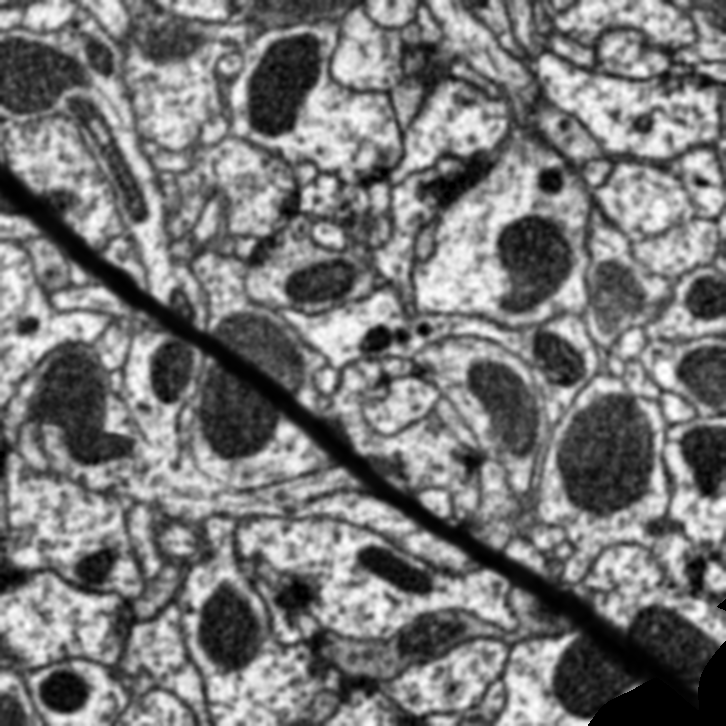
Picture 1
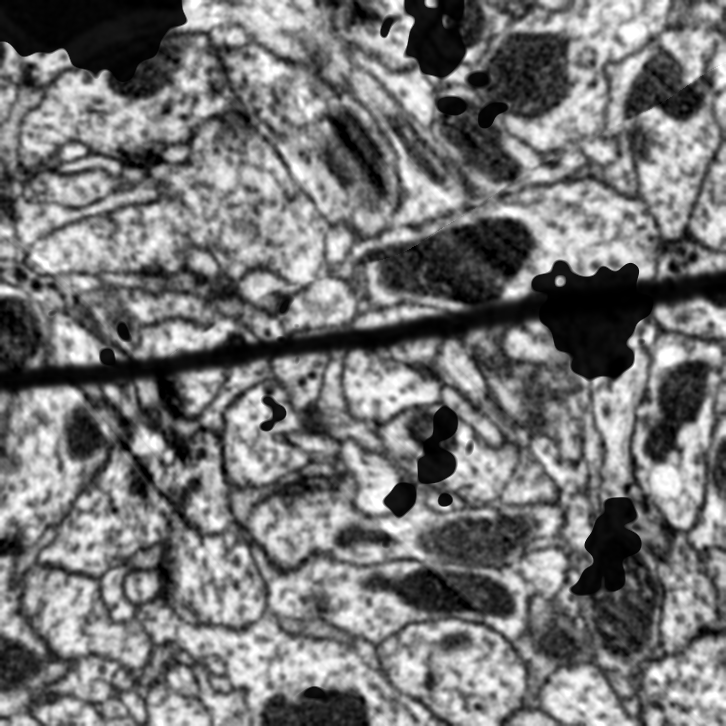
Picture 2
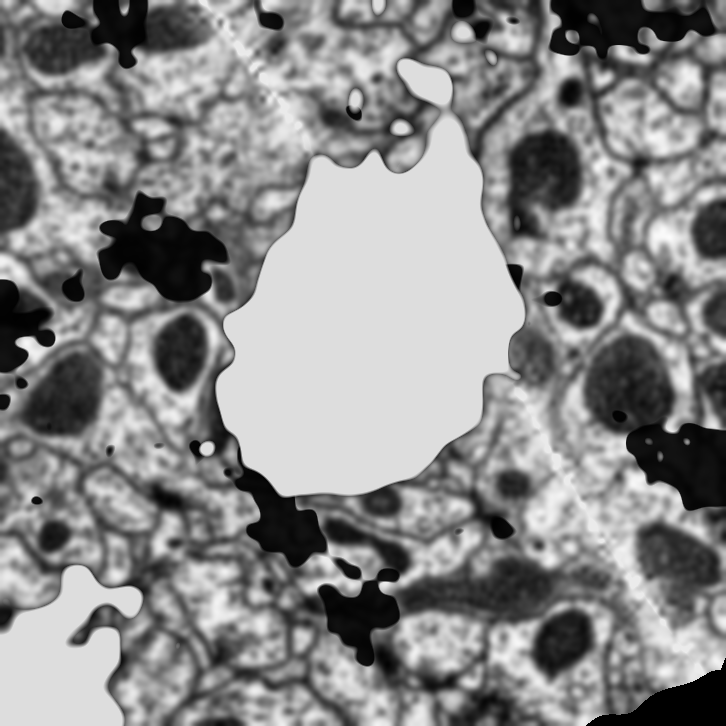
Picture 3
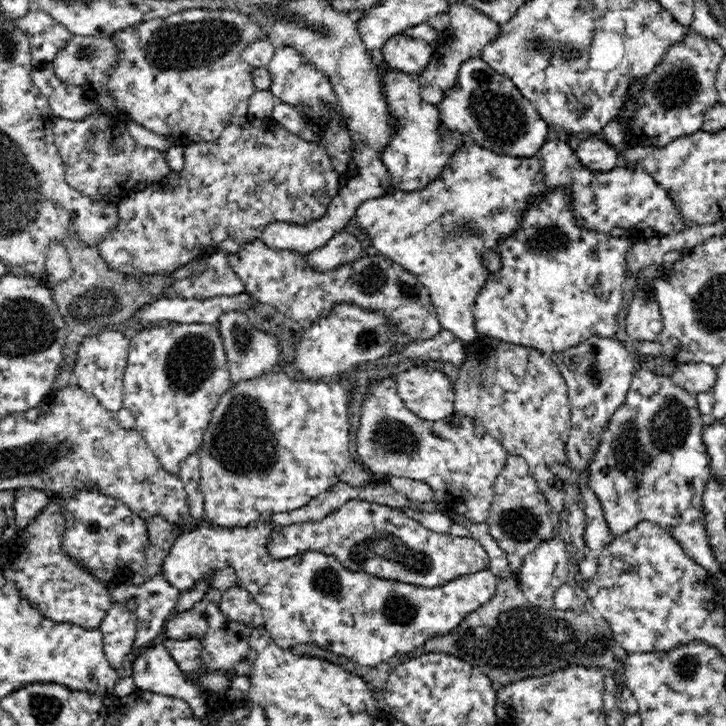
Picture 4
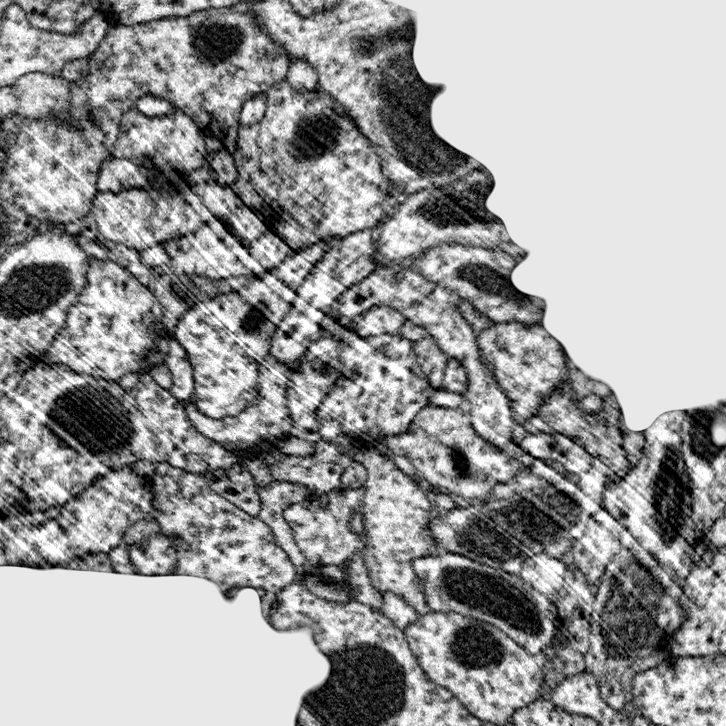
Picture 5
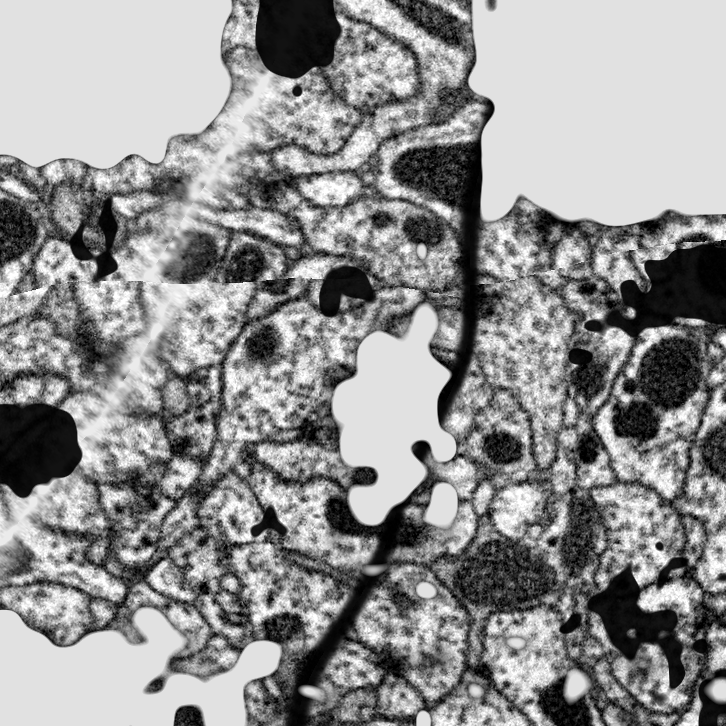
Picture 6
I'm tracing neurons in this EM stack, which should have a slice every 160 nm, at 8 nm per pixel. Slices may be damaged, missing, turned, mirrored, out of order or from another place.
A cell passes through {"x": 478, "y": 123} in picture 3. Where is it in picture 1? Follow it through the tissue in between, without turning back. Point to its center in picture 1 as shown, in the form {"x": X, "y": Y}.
{"x": 415, "y": 202}

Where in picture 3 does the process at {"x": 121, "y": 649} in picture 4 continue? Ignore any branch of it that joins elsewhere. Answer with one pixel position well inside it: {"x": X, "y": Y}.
{"x": 119, "y": 566}

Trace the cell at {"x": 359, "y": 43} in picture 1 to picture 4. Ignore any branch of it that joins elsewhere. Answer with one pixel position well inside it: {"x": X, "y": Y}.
{"x": 407, "y": 56}

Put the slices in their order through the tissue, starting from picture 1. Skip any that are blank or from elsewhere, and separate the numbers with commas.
1, 3, 4, 6, 2, 5

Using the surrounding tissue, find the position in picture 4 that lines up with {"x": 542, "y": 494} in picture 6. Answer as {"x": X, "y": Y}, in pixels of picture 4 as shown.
{"x": 562, "y": 560}

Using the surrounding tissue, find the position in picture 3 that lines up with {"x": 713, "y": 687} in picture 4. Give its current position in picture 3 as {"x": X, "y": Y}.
{"x": 703, "y": 622}

